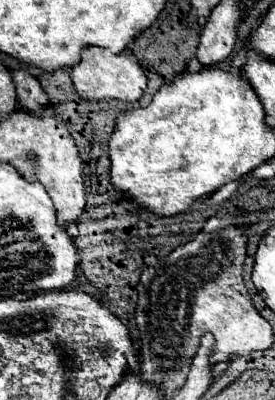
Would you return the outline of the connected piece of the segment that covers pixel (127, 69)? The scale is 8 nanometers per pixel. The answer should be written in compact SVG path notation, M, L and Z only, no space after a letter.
M84 47L82 59L72 67L70 77L78 95L90 101L100 99L136 101L146 91L146 75L140 67L138 57L130 49L124 49L120 55L112 55L106 47Z

